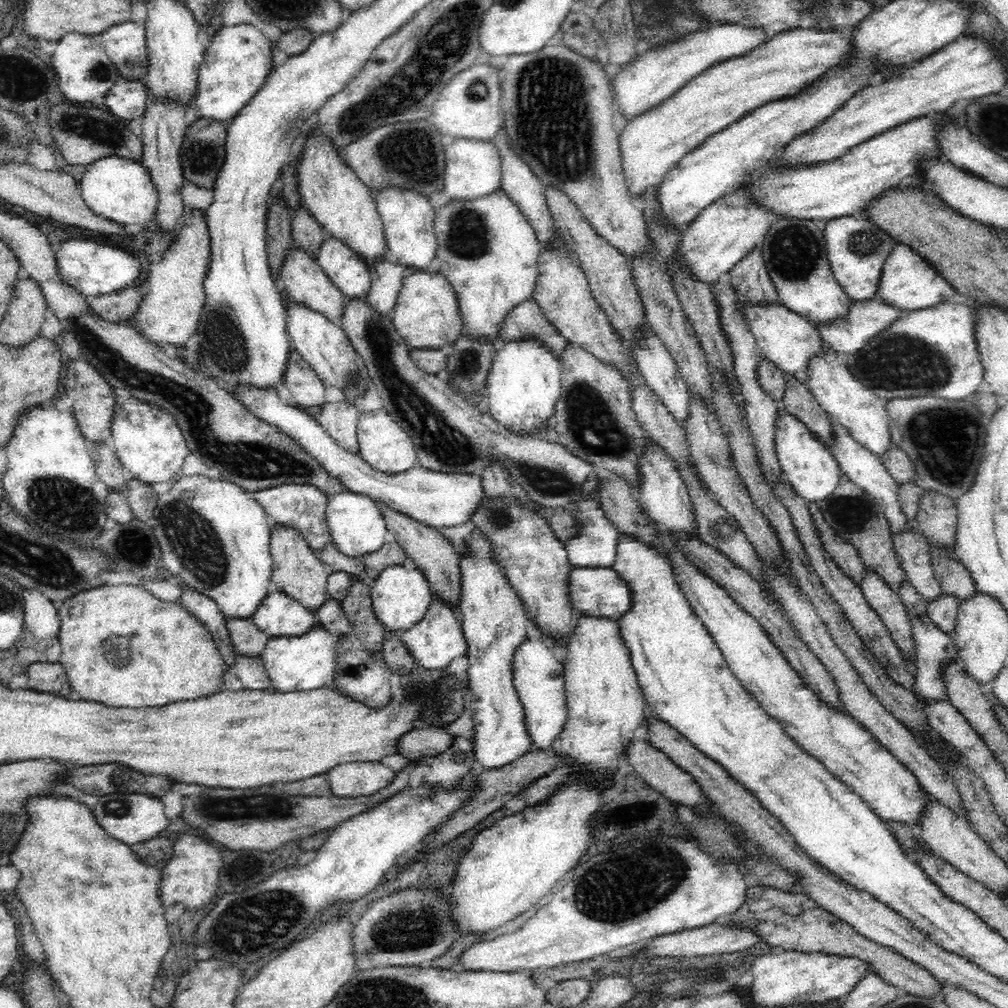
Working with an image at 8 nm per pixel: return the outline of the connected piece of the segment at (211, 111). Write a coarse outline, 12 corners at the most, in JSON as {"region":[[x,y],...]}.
{"region":[[223,25],[198,68],[192,116],[232,120],[272,72],[272,40]]}

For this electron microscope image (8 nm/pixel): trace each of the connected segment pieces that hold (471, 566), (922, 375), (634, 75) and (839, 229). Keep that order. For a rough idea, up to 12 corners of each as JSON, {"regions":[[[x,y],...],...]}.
{"regions":[[[474,529],[457,605],[475,761],[534,748],[512,667],[533,630]],[[968,304],[900,312],[838,360],[884,401],[969,399]],[[724,23],[660,44],[614,82],[632,120],[701,72],[756,50],[764,27]],[[862,215],[825,223],[851,302],[873,300],[893,238]]]}

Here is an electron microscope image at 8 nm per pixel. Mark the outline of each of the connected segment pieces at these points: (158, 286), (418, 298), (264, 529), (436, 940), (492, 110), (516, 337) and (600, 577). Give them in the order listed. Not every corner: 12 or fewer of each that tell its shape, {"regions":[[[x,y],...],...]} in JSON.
{"regions":[[[190,212],[150,266],[132,319],[149,343],[184,347],[205,304],[209,234]],[[406,276],[391,320],[426,373],[463,335],[452,284]],[[181,476],[154,536],[179,603],[235,663],[226,618],[271,591],[254,492]],[[445,886],[372,902],[357,970],[428,963],[462,933]],[[474,64],[438,95],[446,140],[492,141],[502,121],[501,70]],[[532,300],[512,308],[501,343],[533,337],[561,360],[570,342]],[[571,567],[576,614],[617,621],[631,603],[612,568]]]}

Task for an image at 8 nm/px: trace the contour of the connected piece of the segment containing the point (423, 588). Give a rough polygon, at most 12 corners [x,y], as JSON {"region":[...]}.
{"region":[[389,565],[370,583],[387,630],[416,624],[434,598],[422,569]]}

